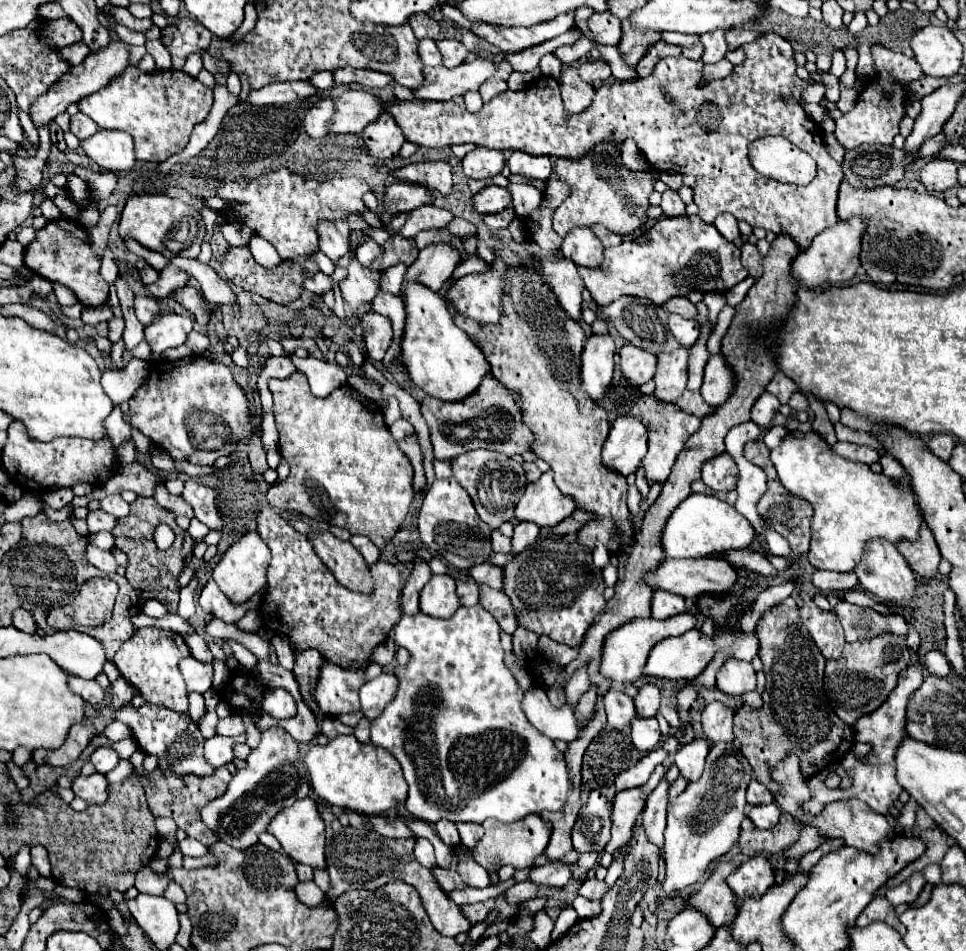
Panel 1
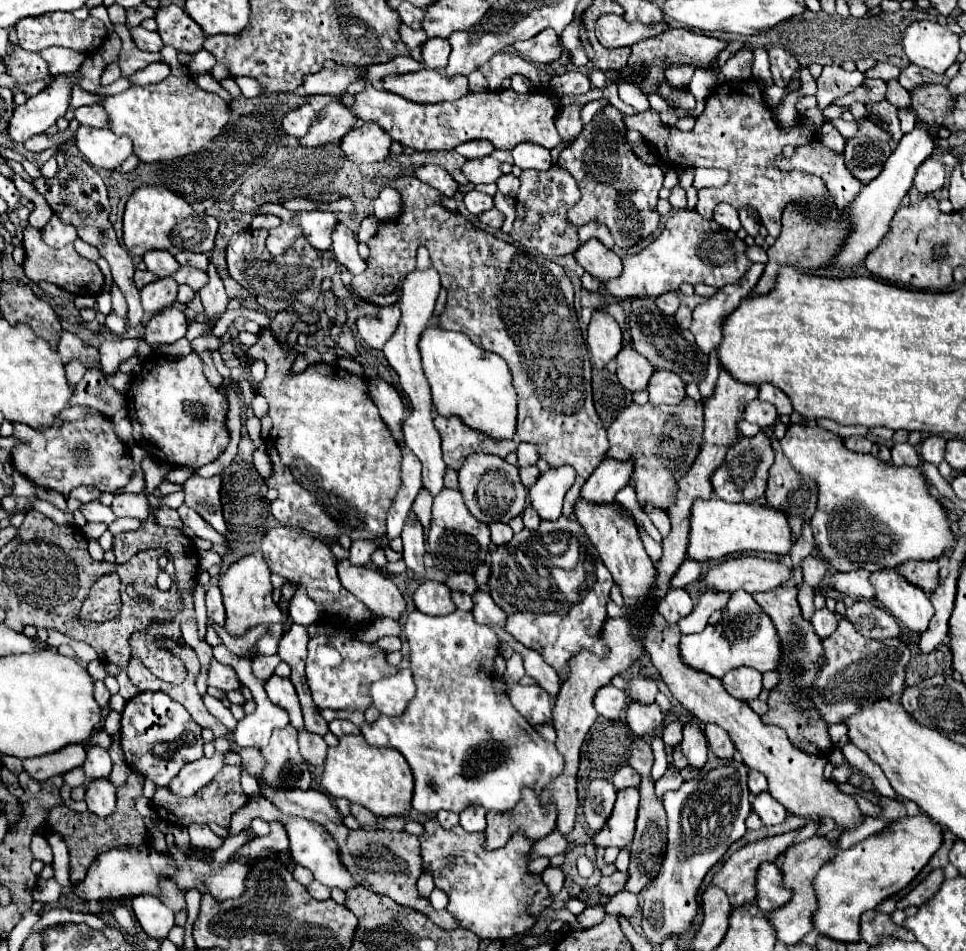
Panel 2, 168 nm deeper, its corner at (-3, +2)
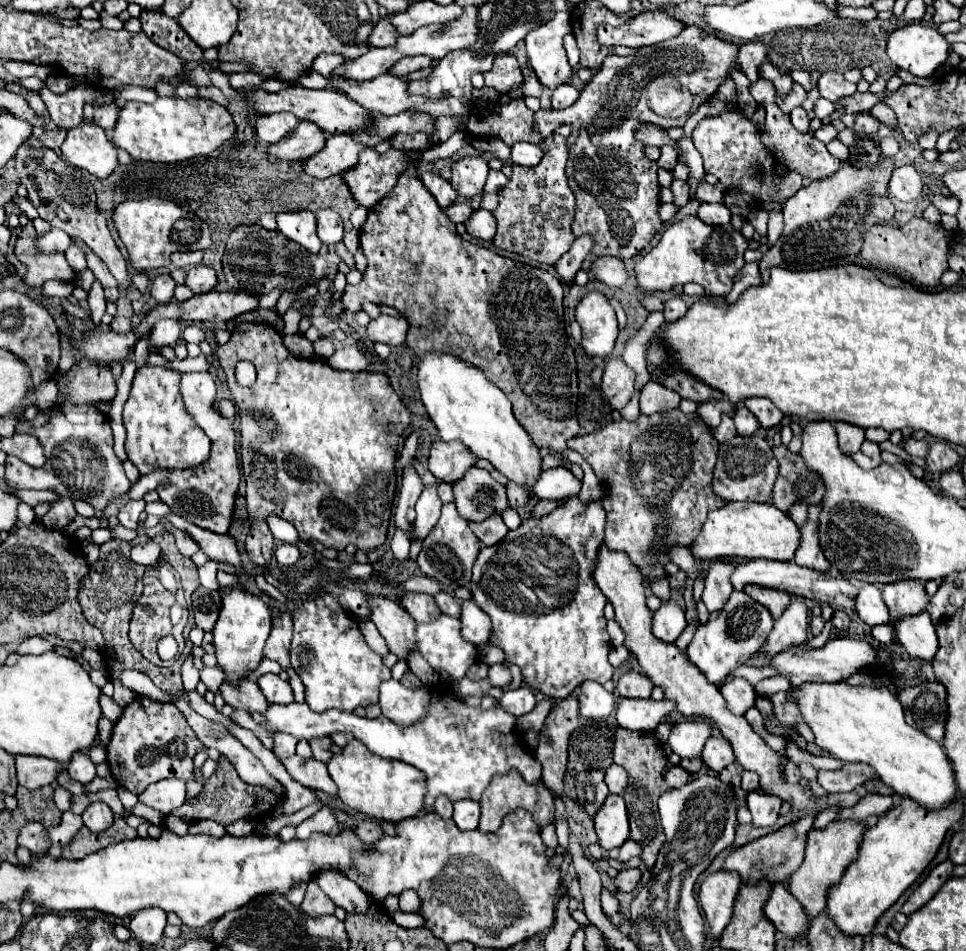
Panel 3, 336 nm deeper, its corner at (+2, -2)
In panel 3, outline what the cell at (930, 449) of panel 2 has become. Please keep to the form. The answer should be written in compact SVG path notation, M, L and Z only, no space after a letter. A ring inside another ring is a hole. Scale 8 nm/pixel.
M905 439L901 441L901 449L911 455L911 457L921 457L925 459L927 457L927 451L929 451L929 445L927 441L917 441L917 439Z

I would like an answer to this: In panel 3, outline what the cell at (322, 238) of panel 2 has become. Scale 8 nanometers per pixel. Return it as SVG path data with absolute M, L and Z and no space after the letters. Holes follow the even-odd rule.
M295 211L295 213L279 213L277 229L289 237L291 241L303 245L311 253L319 253L321 241L315 231L315 215L311 211Z

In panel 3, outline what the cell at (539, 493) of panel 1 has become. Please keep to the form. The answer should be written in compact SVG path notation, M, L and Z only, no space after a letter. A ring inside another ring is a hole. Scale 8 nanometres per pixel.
M555 467L541 473L535 485L537 499L569 499L575 497L581 489L581 481L567 469Z

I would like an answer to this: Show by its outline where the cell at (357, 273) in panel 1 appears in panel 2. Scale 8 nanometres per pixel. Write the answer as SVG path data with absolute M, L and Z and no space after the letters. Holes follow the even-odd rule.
M338 223L332 235L334 257L342 265L346 265L350 273L362 273L366 269L366 261L358 255L358 239L354 237L354 233L344 223Z

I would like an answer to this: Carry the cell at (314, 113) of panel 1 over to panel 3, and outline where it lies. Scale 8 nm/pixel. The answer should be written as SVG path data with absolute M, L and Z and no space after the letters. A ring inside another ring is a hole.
M289 113L261 115L261 117L257 117L257 123L255 123L255 135L257 135L257 139L261 139L265 143L277 143L289 131L293 131L297 123L299 123L297 117L289 115Z

